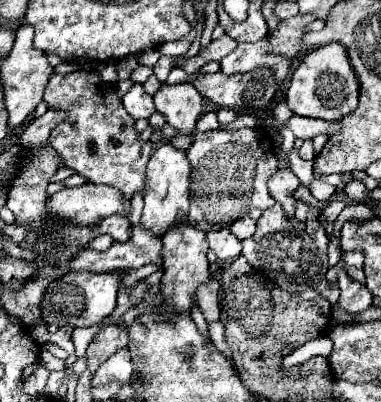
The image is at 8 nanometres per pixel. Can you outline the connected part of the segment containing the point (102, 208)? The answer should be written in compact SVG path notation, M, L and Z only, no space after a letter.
M82 184L78 188L64 188L48 200L50 216L58 216L66 222L94 224L96 218L108 218L112 214L132 214L132 202L114 186L108 184Z

